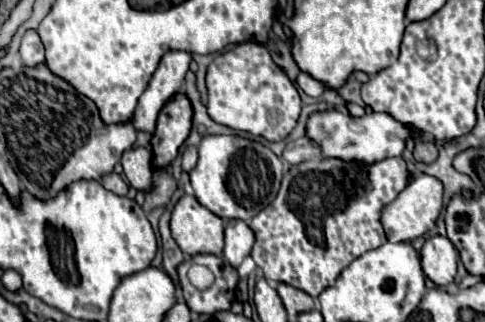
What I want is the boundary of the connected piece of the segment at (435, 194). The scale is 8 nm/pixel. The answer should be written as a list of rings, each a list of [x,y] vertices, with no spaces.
[[[417,175],[411,185],[407,185],[395,201],[391,201],[381,211],[381,223],[383,231],[387,235],[387,241],[399,243],[399,241],[413,241],[415,237],[423,235],[425,231],[433,229],[437,215],[443,209],[443,185],[431,177],[431,175]]]

